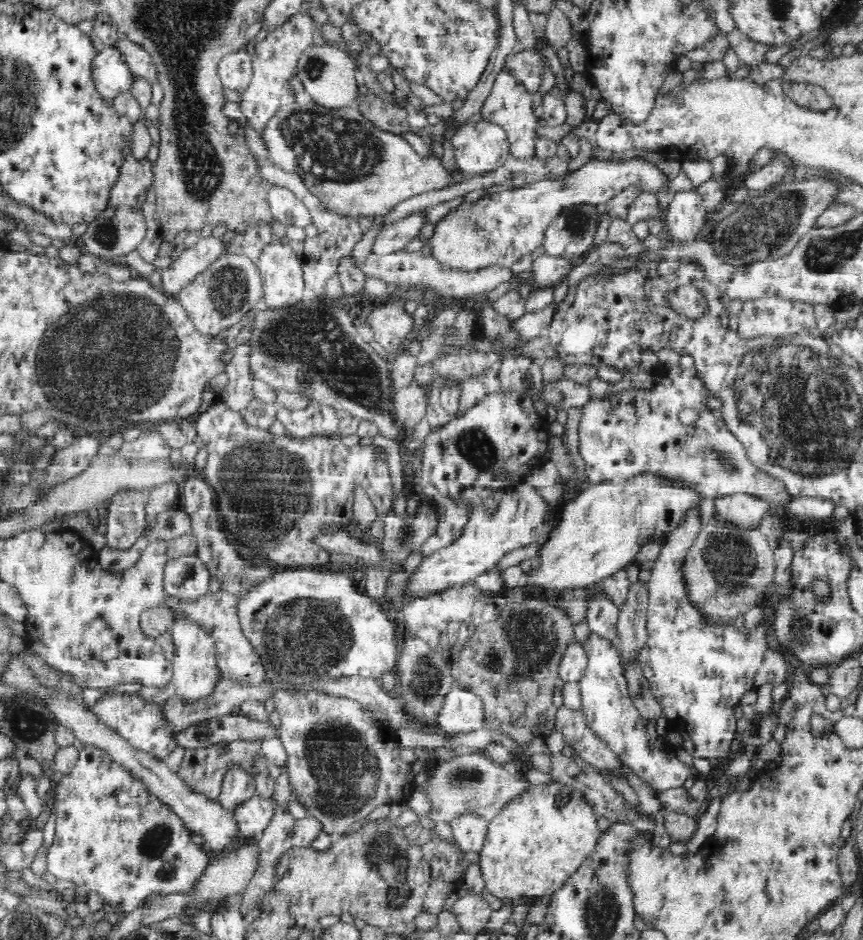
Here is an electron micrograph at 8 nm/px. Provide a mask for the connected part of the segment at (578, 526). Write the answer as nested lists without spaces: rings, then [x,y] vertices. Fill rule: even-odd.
[[[640,474],[637,477],[630,478],[630,480],[604,481],[602,484],[596,485],[591,483],[584,484],[582,487],[578,488],[578,492],[572,500],[565,500],[559,506],[559,510],[562,513],[562,516],[560,516],[560,522],[558,522],[558,526],[554,526],[550,529],[550,532],[547,534],[547,541],[543,542],[542,546],[540,546],[540,550],[538,550],[538,558],[536,559],[536,567],[532,567],[530,572],[523,574],[525,576],[523,579],[523,585],[527,586],[526,589],[528,589],[528,594],[530,594],[529,588],[540,590],[537,596],[544,600],[546,594],[548,594],[548,590],[555,590],[557,594],[560,594],[560,592],[568,592],[568,590],[591,589],[600,584],[603,578],[606,578],[607,576],[618,572],[618,570],[626,568],[631,563],[634,563],[635,554],[646,541],[654,540],[661,544],[663,534],[682,522],[686,510],[700,506],[700,500],[702,500],[702,498],[699,498],[695,492],[682,488],[677,482],[667,481],[663,478],[655,477],[653,474]]]

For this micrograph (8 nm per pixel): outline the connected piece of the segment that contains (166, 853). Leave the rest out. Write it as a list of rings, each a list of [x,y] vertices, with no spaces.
[[[85,745],[79,751],[78,762],[69,773],[62,775],[56,794],[55,835],[48,848],[47,871],[53,879],[85,885],[89,891],[96,891],[104,905],[112,906],[121,915],[136,912],[153,897],[190,892],[208,866],[209,856],[192,841],[193,832],[180,815],[152,794],[140,777],[97,746]]]

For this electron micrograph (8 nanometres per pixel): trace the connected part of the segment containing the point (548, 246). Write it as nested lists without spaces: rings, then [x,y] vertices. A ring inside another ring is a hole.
[[[574,205],[562,210],[562,212],[547,226],[545,230],[543,246],[549,255],[564,257],[573,264],[592,250],[592,244],[599,225],[599,215],[596,205]]]

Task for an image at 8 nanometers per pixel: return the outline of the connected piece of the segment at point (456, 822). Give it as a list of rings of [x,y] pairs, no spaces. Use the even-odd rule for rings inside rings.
[[[467,813],[454,818],[450,826],[460,851],[477,853],[482,851],[489,821],[476,814]]]

